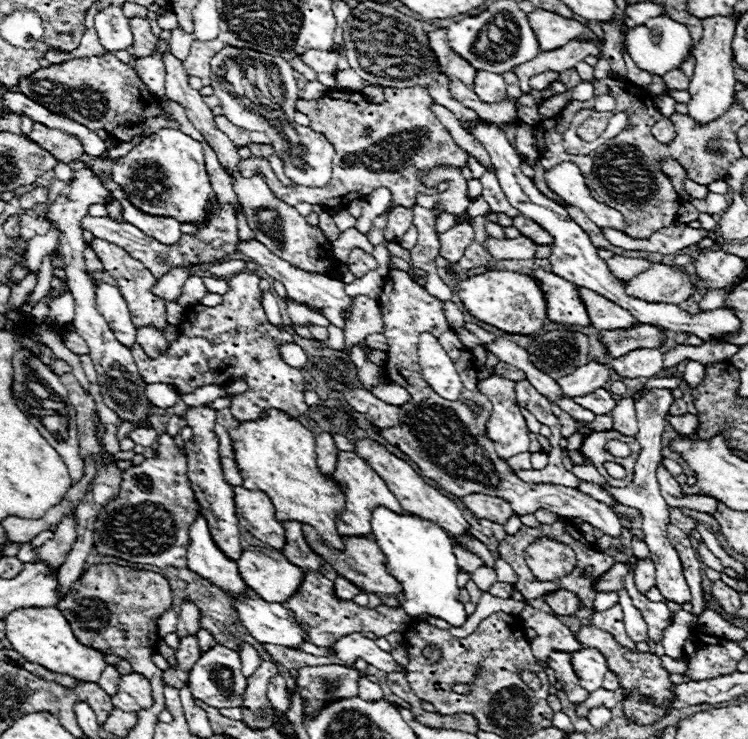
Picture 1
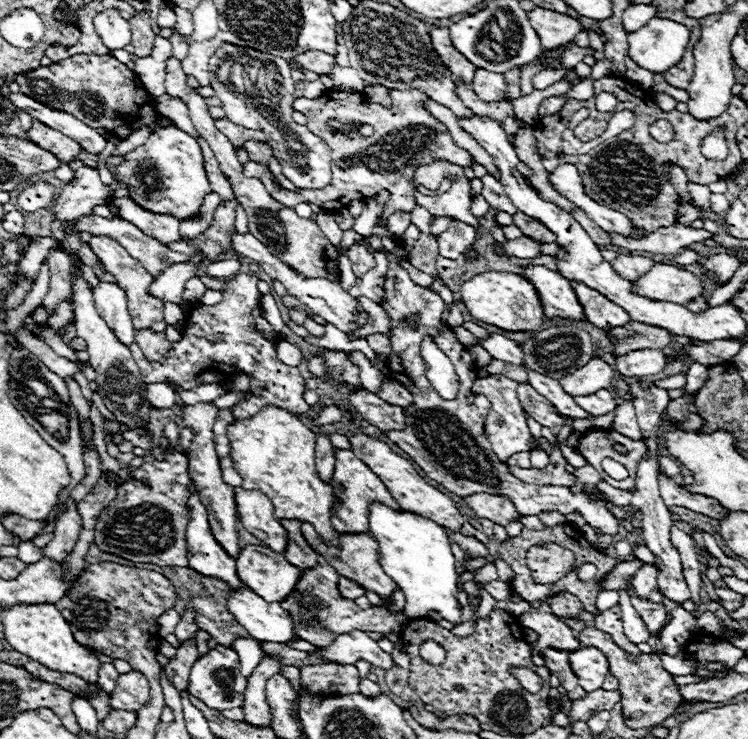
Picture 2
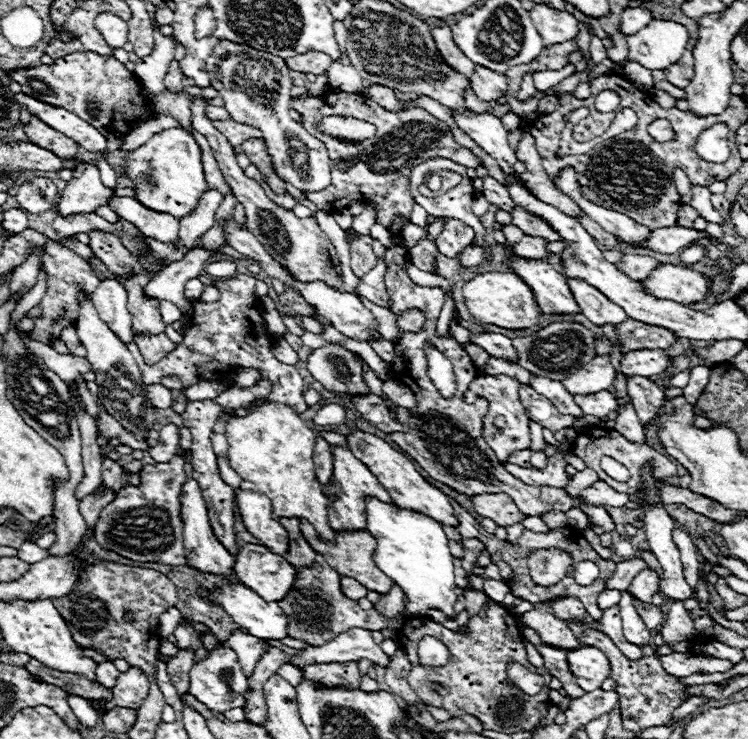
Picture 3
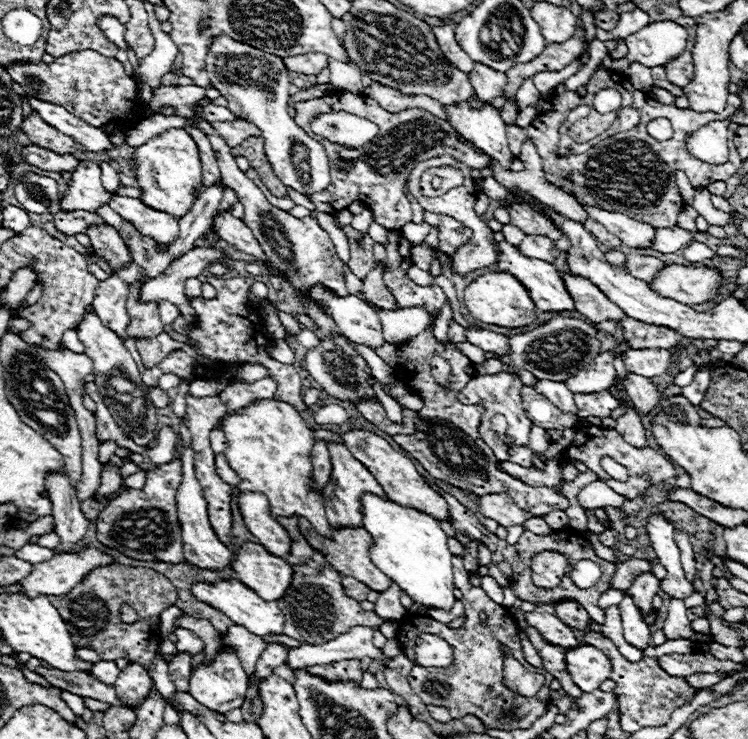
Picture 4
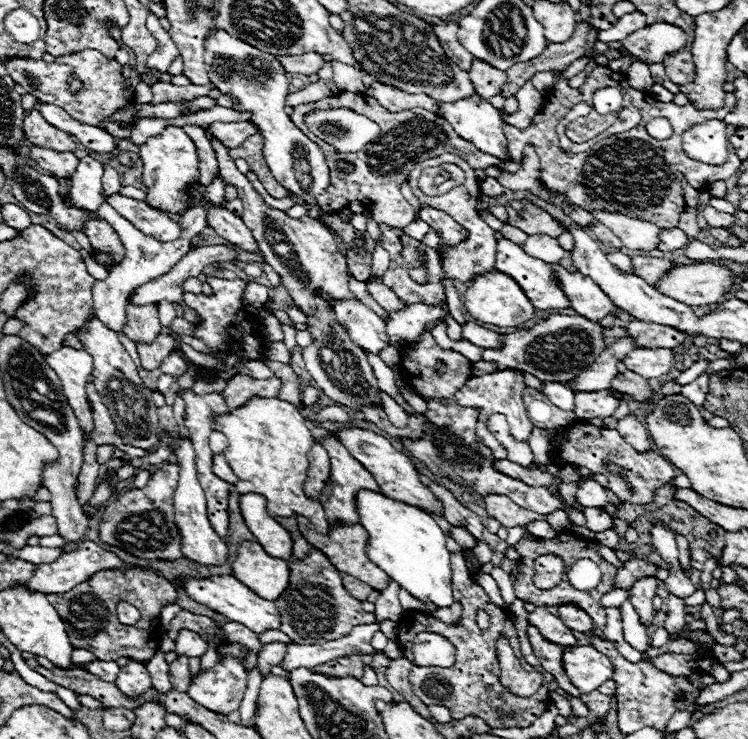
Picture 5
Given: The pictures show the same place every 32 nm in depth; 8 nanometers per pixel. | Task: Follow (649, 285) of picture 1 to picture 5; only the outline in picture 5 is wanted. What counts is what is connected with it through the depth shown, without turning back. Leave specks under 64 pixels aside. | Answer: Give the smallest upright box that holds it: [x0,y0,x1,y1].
[654,264,732,306]

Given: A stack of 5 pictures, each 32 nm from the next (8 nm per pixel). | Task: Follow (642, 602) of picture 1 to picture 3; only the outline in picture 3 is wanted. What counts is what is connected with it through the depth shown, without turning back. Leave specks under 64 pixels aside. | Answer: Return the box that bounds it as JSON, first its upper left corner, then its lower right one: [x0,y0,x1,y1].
[632,598,664,630]

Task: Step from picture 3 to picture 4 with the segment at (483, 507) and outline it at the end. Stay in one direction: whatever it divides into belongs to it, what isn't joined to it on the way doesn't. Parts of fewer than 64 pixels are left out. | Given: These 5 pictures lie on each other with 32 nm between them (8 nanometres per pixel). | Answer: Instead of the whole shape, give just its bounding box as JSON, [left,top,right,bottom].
[476,494,532,526]

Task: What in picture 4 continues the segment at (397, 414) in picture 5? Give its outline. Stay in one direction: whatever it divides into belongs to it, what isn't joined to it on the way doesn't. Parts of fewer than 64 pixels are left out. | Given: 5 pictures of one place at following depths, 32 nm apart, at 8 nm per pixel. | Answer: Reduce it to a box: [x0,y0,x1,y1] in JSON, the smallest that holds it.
[372,381,403,424]

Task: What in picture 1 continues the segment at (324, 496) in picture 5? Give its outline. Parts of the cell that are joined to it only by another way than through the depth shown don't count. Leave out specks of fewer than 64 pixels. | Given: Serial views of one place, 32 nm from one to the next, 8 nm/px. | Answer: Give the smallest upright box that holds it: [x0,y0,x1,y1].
[334,452,404,536]

